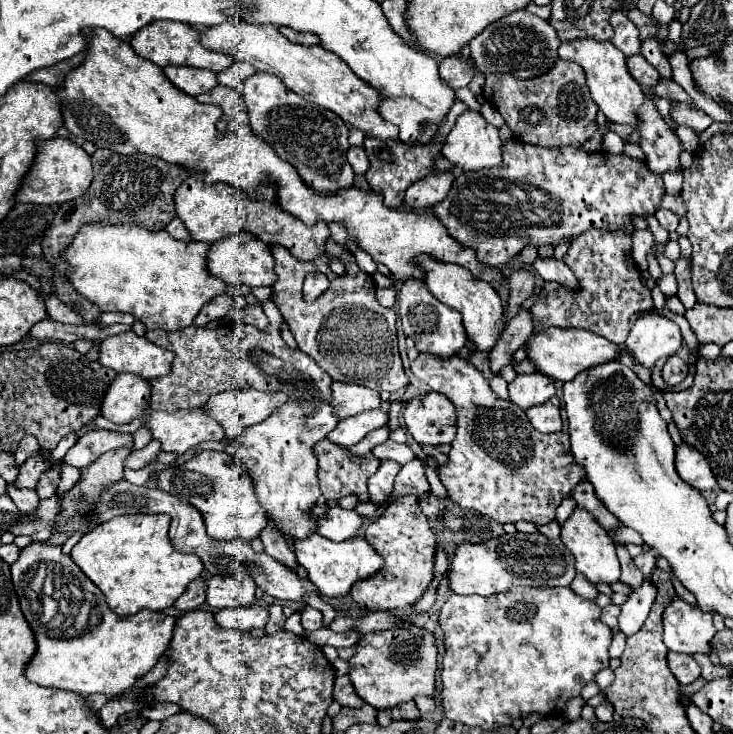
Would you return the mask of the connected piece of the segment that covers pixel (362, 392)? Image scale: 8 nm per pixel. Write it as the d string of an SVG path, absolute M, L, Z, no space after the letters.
M333 382L331 394L333 394L333 410L337 418L357 416L361 412L377 410L381 406L379 392L369 390L365 386L357 386L357 384Z

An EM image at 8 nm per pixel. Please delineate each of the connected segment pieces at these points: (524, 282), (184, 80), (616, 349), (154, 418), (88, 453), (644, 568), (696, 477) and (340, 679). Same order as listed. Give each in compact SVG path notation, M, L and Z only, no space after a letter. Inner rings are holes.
M519 268L519 270L513 270L509 274L509 288L511 288L511 294L509 294L509 308L505 312L505 318L511 320L519 308L519 304L523 304L527 298L533 296L533 288L535 288L535 278L529 270L525 268Z
M165 66L163 72L179 90L185 90L185 94L191 94L191 96L209 92L213 86L217 86L217 76L209 70L185 68L185 66Z
M547 328L539 334L533 334L527 342L527 348L529 348L527 358L535 362L537 370L553 380L559 380L559 382L569 382L583 370L589 370L589 368L605 364L605 362L619 360L619 354L627 352L625 344L615 344L603 336L597 336L597 334L593 334L589 330L581 330L581 328L579 330Z
M189 408L177 412L149 410L145 424L151 436L161 442L165 452L185 454L201 442L219 442L225 438L225 430L215 418L209 418L205 408Z
M89 430L67 452L63 462L75 468L85 468L91 462L95 462L101 454L117 448L133 448L133 434L111 430Z
M647 550L647 552L639 554L639 556L635 556L633 560L635 560L635 566L637 566L645 576L649 576L649 574L655 570L655 560L657 560L657 556L655 556L655 552Z
M681 444L677 448L677 454L675 454L675 468L677 468L677 474L693 488L697 488L699 492L709 492L709 490L715 490L717 488L717 482L715 482L715 476L707 464L707 460L703 458L701 452L697 452L695 448L687 446L687 444Z
M337 676L335 678L335 700L341 706L351 706L351 708L363 706L361 698L357 698L357 692L353 690L353 684L349 682L349 676Z

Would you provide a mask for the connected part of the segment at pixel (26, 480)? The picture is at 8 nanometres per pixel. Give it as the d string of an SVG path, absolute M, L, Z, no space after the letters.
M41 450L41 456L31 456L23 466L19 466L19 476L13 482L15 486L23 488L23 490L35 490L39 476L51 466L49 454L45 450Z

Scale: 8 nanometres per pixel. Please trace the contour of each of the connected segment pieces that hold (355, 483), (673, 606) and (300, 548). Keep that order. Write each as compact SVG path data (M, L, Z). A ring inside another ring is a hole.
M323 438L321 442L317 442L317 446L313 446L313 452L317 454L319 460L319 486L321 486L321 494L327 500L339 500L343 496L349 494L357 494L361 502L367 502L367 480L373 472L377 472L379 468L379 458L375 458L373 454L365 454L365 456L353 456L347 450L335 446L333 442L329 442L327 438Z
M675 596L663 612L663 642L669 650L681 654L709 654L709 640L717 632L711 614L697 604Z
M309 534L309 538L297 542L293 548L299 564L307 570L309 580L313 582L313 586L317 586L321 598L345 596L349 594L355 582L367 580L383 568L383 558L361 536L349 538L343 542L331 542L319 534Z

